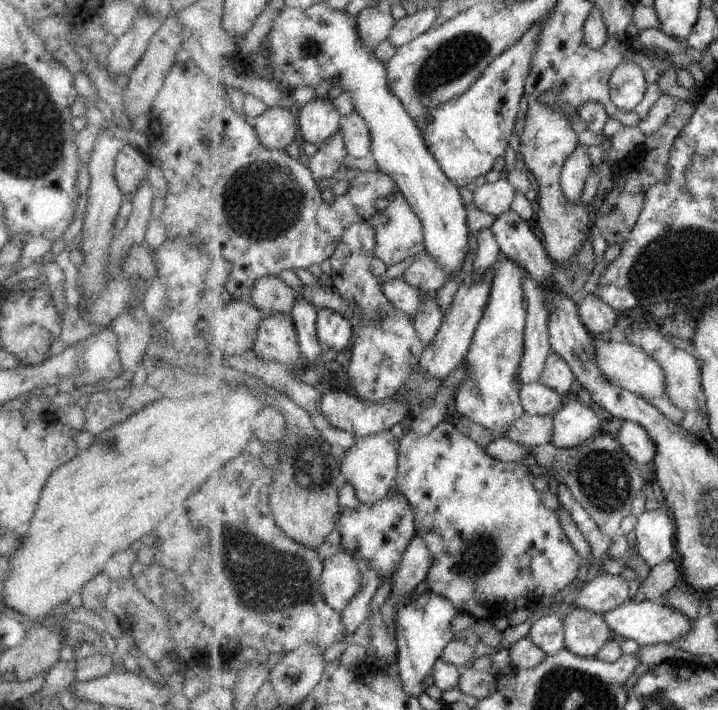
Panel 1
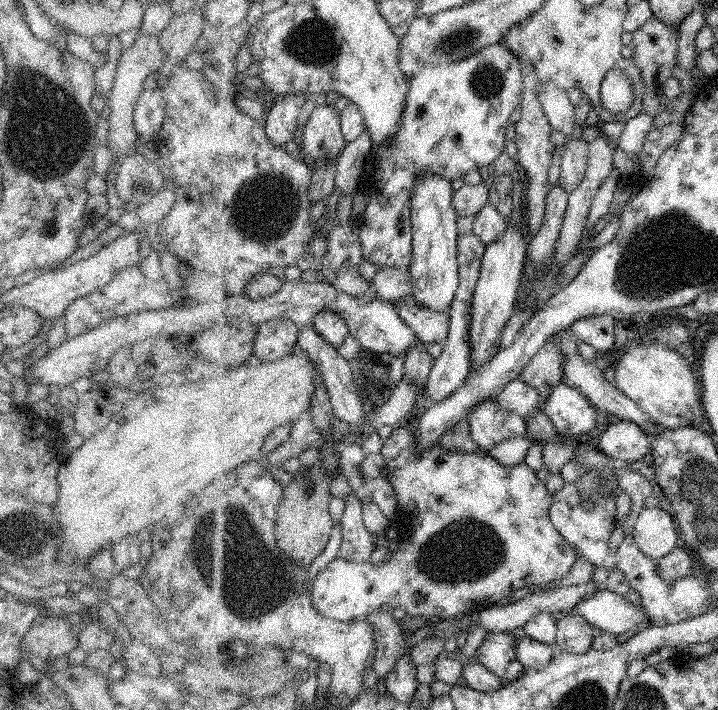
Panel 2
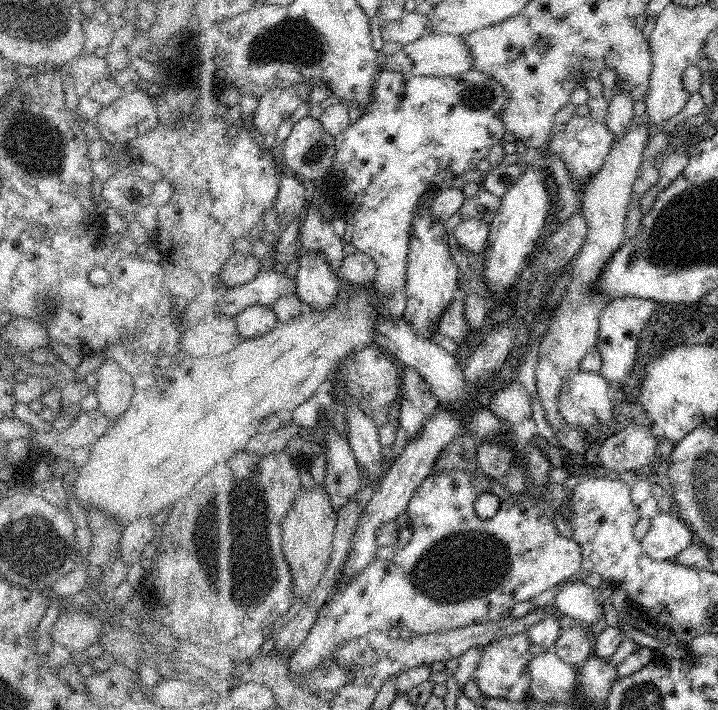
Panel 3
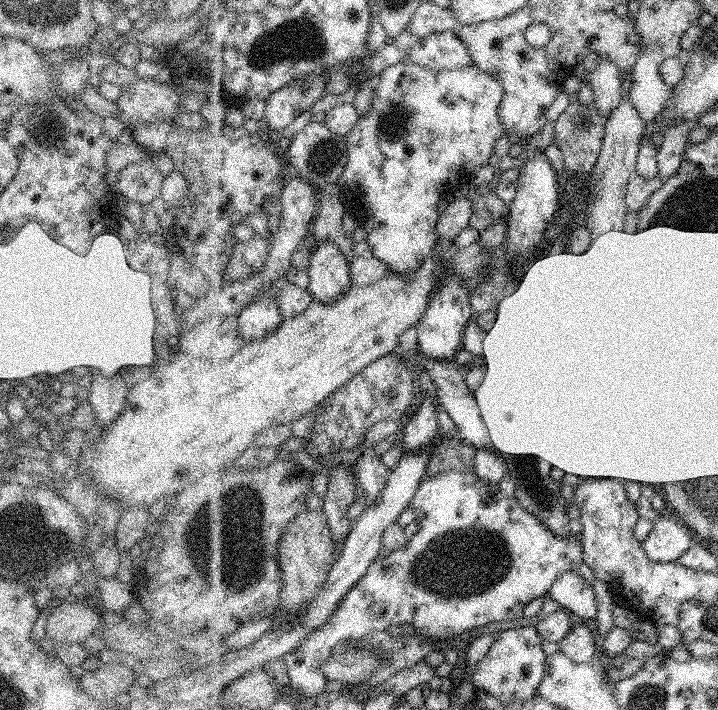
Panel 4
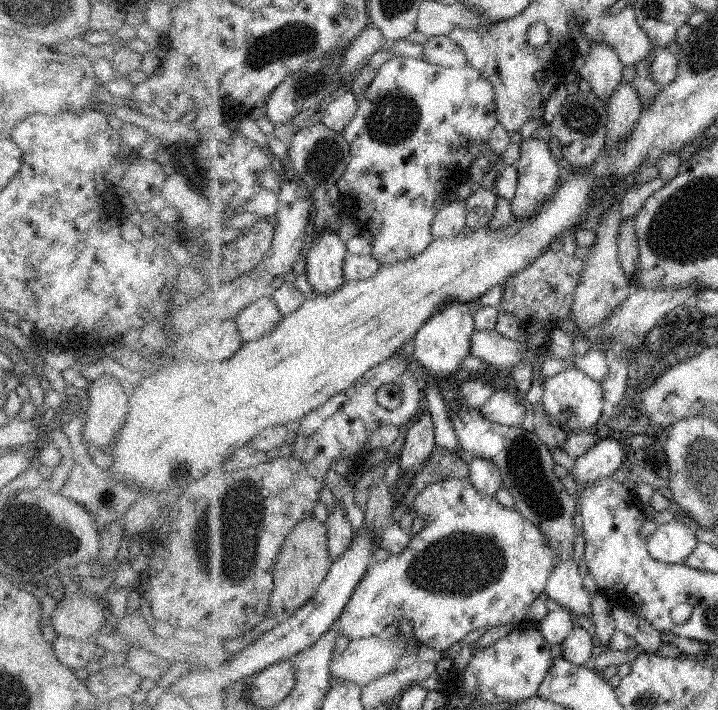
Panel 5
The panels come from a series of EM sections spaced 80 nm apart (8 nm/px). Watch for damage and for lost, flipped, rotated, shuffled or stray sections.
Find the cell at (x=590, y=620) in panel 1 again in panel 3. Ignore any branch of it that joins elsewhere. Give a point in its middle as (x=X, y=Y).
(x=573, y=645)

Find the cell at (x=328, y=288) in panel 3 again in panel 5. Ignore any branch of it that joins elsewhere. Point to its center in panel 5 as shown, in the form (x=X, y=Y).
(x=325, y=262)

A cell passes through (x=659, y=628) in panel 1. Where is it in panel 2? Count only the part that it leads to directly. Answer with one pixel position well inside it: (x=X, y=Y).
(x=606, y=611)

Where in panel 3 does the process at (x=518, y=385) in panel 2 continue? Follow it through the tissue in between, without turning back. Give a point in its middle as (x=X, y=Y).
(x=514, y=405)

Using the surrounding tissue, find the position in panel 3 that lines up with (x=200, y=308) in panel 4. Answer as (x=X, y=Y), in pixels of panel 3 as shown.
(x=194, y=311)

